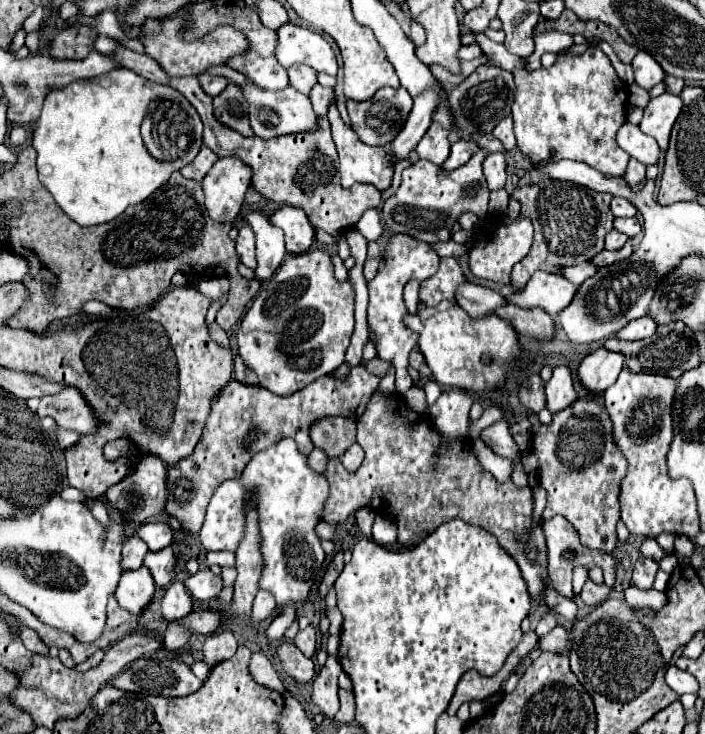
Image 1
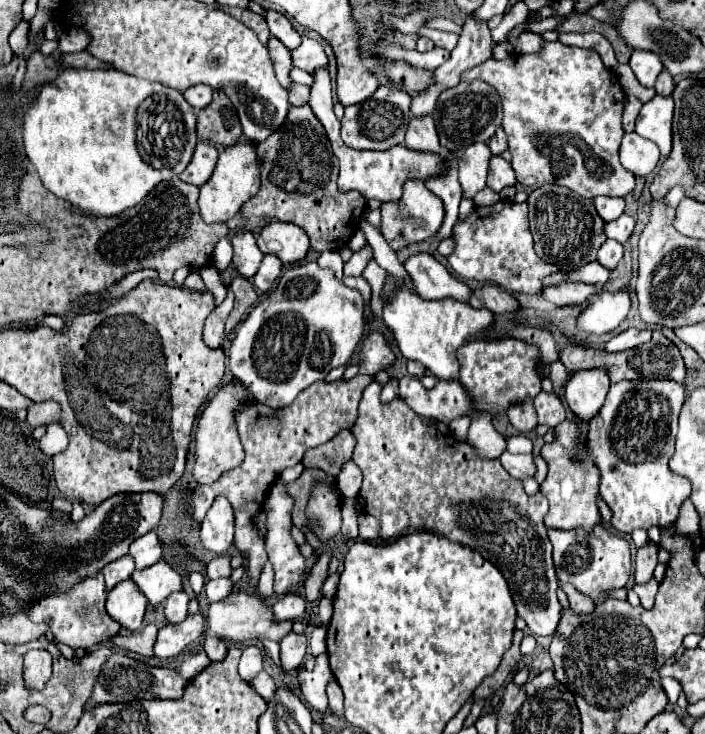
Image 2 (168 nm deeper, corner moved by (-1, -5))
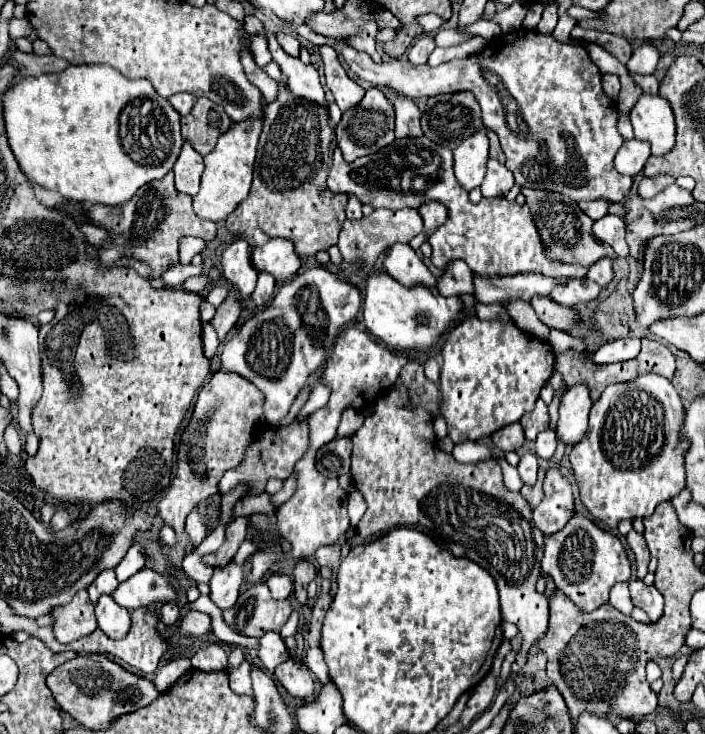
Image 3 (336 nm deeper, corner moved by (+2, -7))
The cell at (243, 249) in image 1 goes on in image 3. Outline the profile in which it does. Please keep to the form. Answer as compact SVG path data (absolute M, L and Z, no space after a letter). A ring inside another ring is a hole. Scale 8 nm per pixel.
M237 238L223 250L221 270L223 278L239 290L239 300L251 296L257 282L257 270L251 264L251 246L247 244L247 240Z

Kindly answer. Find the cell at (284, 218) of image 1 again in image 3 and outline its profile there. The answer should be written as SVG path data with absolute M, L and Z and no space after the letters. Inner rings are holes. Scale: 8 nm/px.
M271 238L267 244L255 246L251 252L251 260L255 270L273 274L279 284L297 274L301 266L293 242L285 238Z

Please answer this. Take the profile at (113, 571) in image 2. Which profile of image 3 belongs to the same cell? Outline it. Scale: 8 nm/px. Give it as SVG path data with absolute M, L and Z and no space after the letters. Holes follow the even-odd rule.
M107 568L107 570L103 570L103 572L93 580L93 584L87 588L87 590L89 590L89 598L91 598L93 602L97 602L97 598L99 598L101 594L113 594L113 592L117 590L117 586L119 586L119 580L117 580L117 576L115 576L115 570L113 570L113 568Z

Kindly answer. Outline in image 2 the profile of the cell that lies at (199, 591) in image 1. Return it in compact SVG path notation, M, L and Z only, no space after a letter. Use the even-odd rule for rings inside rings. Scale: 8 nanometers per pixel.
M218 578L218 580L208 580L206 582L206 598L208 602L220 602L232 592L234 584L230 578Z

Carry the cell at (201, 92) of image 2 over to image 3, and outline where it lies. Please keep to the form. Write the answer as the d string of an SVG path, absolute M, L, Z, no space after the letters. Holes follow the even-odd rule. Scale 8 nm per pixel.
M179 92L179 94L173 94L169 98L169 102L173 102L173 108L177 108L177 112L181 112L181 116L185 116L185 114L189 114L193 110L195 100L197 98L191 96L189 92Z

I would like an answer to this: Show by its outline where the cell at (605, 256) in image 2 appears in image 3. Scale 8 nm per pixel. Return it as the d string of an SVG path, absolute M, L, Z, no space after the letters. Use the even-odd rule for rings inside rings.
M603 258L603 260L597 260L591 268L589 268L589 274L587 274L589 280L597 282L599 286L607 286L613 278L613 270L611 270L611 258Z

